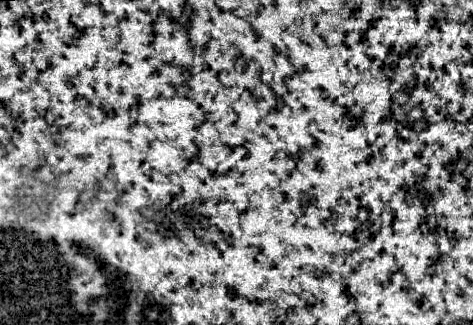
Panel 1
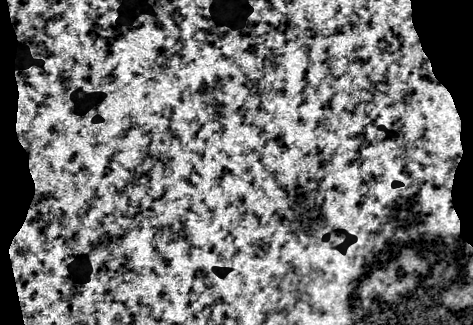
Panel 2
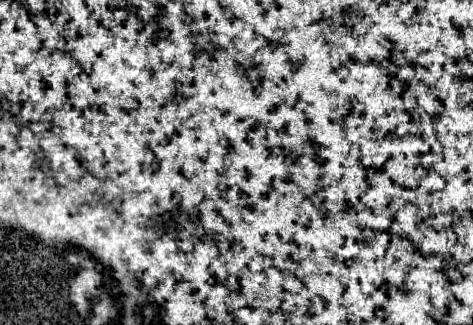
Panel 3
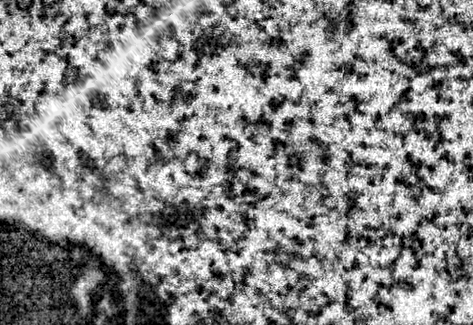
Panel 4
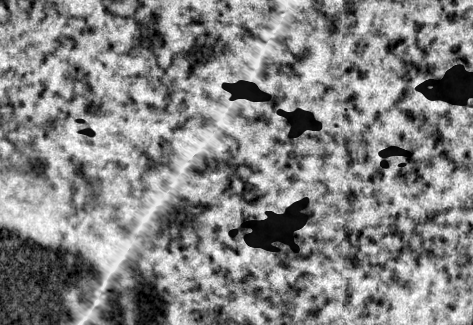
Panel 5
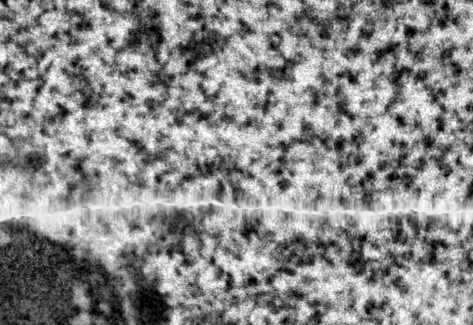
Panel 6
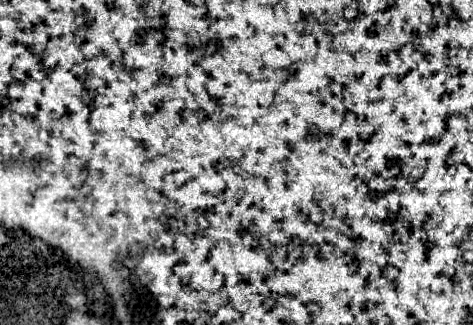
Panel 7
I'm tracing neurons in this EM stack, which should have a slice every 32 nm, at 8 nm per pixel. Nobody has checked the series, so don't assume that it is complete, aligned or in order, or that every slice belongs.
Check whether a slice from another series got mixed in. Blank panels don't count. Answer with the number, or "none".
none

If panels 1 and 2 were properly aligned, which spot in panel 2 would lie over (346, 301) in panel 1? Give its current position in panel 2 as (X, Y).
(349, 26)

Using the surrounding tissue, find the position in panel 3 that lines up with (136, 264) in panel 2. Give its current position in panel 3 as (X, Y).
(158, 43)

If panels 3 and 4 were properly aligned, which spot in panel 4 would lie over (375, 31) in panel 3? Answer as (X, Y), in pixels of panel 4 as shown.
(379, 28)

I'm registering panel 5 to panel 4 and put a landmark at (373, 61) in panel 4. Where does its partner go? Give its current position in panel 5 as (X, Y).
(372, 59)

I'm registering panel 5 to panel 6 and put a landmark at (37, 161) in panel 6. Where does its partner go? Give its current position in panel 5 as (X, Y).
(39, 166)

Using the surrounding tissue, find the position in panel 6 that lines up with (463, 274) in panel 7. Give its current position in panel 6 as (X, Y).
(468, 274)

